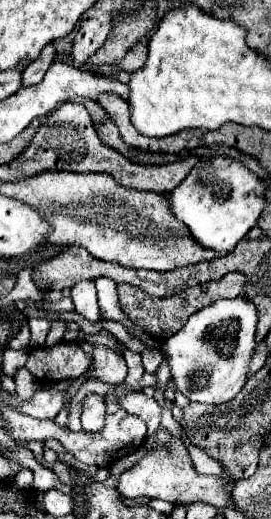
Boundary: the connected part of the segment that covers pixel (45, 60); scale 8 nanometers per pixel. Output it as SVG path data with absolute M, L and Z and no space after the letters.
M49 43L49 45L41 51L39 59L33 61L33 63L29 63L29 65L25 67L25 71L23 71L23 85L27 87L27 85L41 83L41 79L45 77L47 69L49 69L51 63L53 63L53 59L55 59L55 45Z

